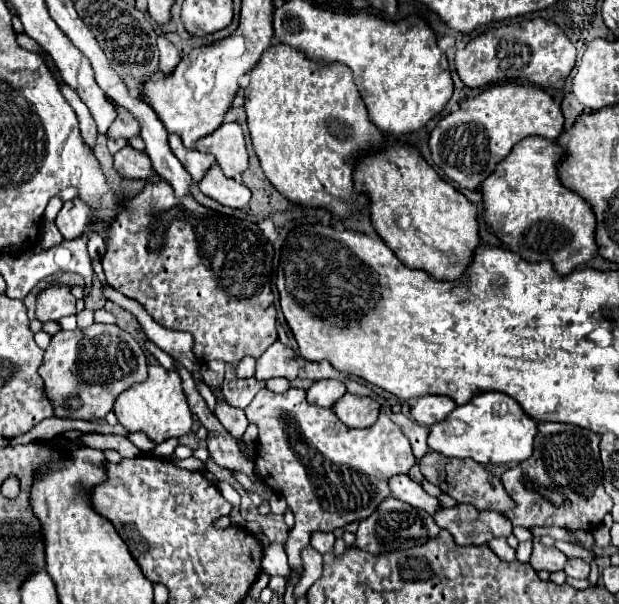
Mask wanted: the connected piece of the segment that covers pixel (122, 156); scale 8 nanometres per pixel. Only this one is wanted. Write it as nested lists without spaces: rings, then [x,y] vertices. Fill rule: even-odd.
[[[124,147],[114,155],[114,169],[124,179],[154,179],[154,169],[148,155],[136,151],[134,147]]]

